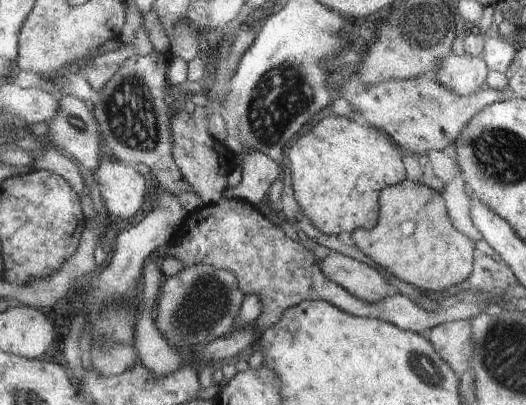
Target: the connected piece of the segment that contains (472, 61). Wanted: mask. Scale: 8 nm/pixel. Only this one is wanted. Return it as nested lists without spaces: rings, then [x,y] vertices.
[[[451,53],[440,62],[435,74],[431,74],[431,76],[435,79],[435,75],[437,75],[435,80],[438,83],[441,83],[445,88],[457,90],[461,96],[466,96],[475,92],[483,84],[487,71],[488,68],[481,57],[472,57],[465,54],[458,57]]]

